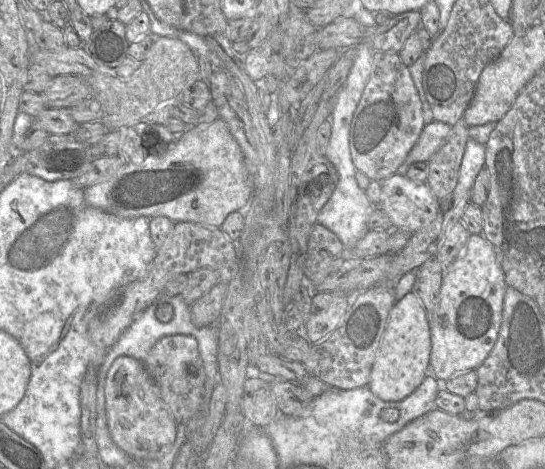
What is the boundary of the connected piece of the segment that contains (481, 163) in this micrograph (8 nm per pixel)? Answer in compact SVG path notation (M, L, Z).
M468 138L462 158L457 185L453 193L467 195L479 171L485 167L485 145Z

